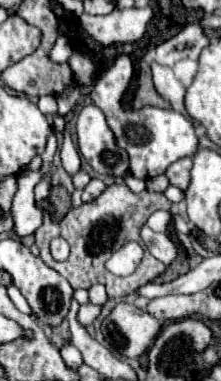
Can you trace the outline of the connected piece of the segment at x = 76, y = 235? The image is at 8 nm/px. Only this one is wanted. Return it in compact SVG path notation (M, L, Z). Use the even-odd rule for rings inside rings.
M112 183L110 187L106 187L106 191L96 197L90 203L84 203L82 207L70 209L66 213L66 217L60 223L44 223L44 227L38 227L36 231L36 245L40 249L40 257L52 265L62 277L68 279L68 283L74 289L88 289L92 283L102 283L108 291L108 297L128 297L132 295L132 291L144 283L150 283L154 277L158 277L160 273L164 273L166 265L160 263L154 255L144 253L144 259L140 263L140 267L130 275L130 277L116 277L112 275L106 267L104 261L116 251L120 249L126 241L140 241L140 227L146 223L146 219L158 211L158 209L170 209L172 203L164 197L164 193L150 193L150 191L142 191L140 195L134 195L132 191L128 191L128 187L124 183ZM52 237L64 237L70 245L70 257L64 263L58 263L50 257L48 253L48 243Z

